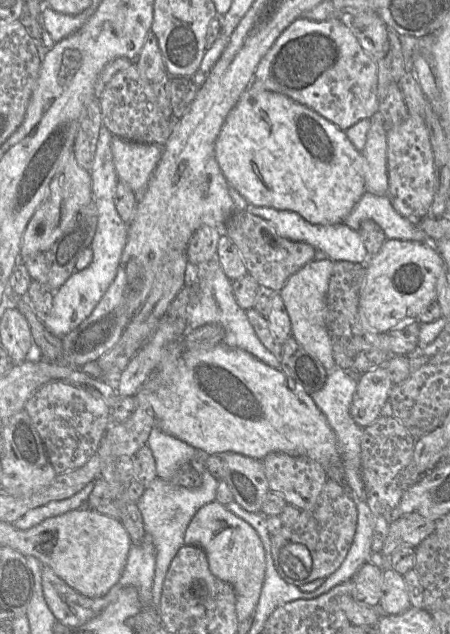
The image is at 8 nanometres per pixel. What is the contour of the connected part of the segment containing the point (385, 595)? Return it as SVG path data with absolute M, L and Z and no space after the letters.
M392 569L383 571L378 608L386 615L399 615L411 607L402 575Z

